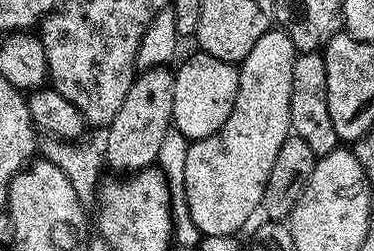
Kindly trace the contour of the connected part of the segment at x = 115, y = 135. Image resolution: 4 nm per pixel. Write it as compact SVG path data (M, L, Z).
M152 67L142 70L125 95L121 111L117 111L110 125L106 126L105 146L109 161L123 171L143 171L152 166L159 155L159 148L173 122L173 83L175 74L167 67Z

